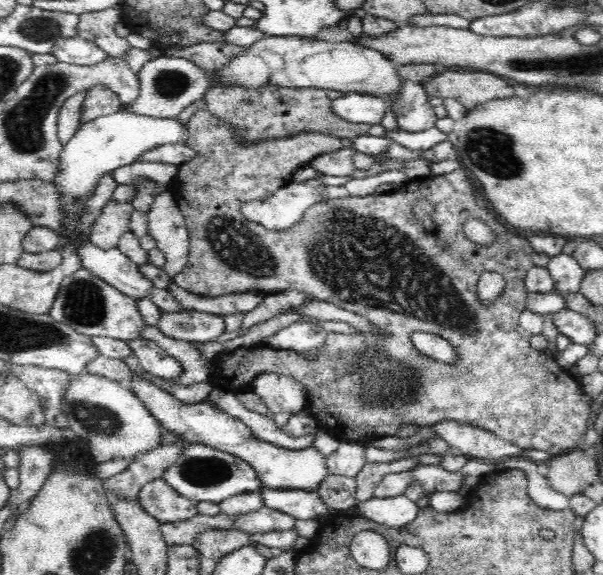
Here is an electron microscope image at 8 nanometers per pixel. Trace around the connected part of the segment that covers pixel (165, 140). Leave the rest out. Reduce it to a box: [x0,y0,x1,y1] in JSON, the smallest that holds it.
[54,110,188,238]

